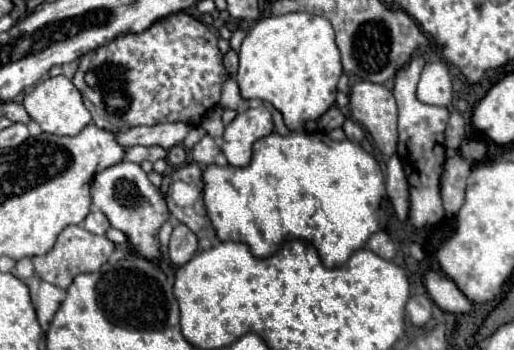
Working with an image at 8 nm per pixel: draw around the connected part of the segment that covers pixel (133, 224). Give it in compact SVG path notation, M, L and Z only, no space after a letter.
M120 161L104 171L100 171L96 177L94 177L94 183L92 183L92 203L96 209L100 209L108 219L110 219L110 225L120 229L126 237L128 237L128 243L132 245L134 253L140 255L140 257L146 257L150 261L158 261L162 257L160 253L160 245L158 245L158 231L160 227L168 221L170 217L170 211L166 207L166 199L160 191L160 187L152 185L148 181L148 175L144 173L144 169L138 165L138 163L126 163L126 161Z

